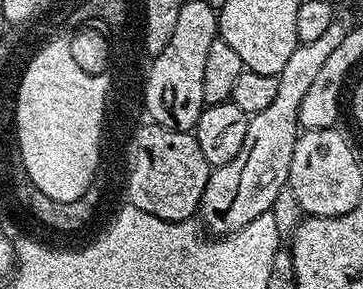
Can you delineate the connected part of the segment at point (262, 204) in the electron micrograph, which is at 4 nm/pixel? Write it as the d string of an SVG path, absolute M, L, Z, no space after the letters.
M337 22L329 26L322 38L317 38L317 42L300 44L293 50L289 62L285 62L285 70L278 74L277 94L273 102L248 119L245 142L241 142L237 158L212 171L197 213L198 219L203 219L202 227L207 227L212 237L228 236L230 232L249 226L253 218L261 218L261 214L272 211L279 195L282 192L284 195L289 178L289 162L293 162L293 146L301 131L301 102L313 78L317 78L317 70L321 70L321 66L325 66L325 58L329 58L329 54L341 46L344 35L345 28Z

